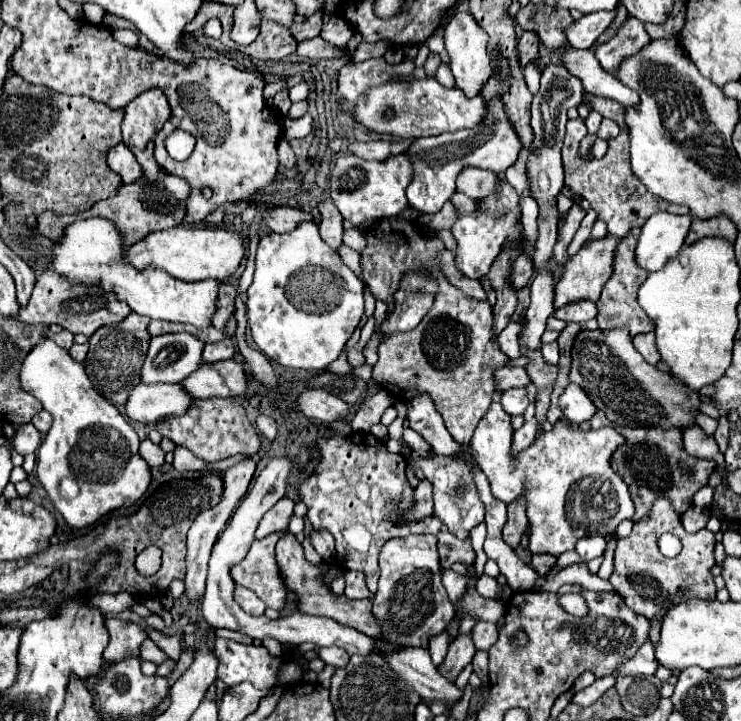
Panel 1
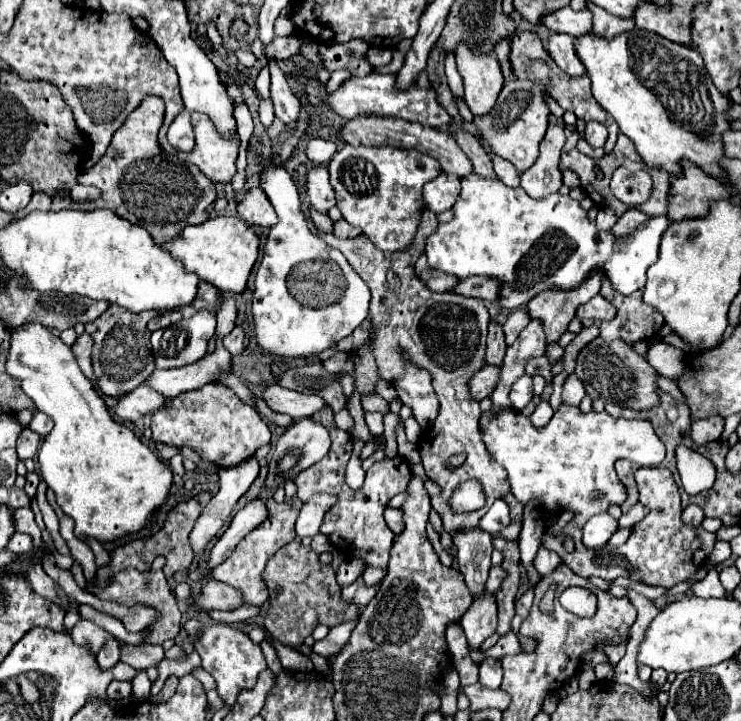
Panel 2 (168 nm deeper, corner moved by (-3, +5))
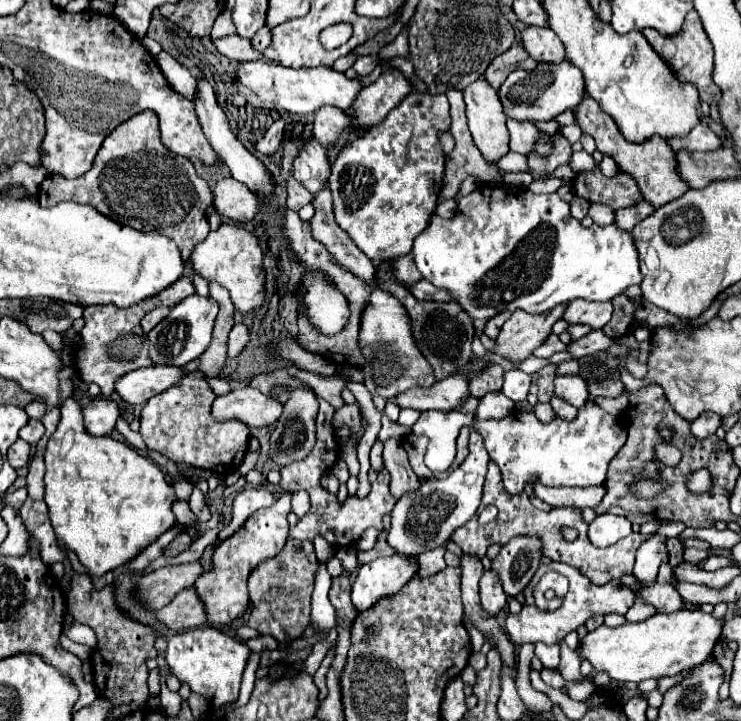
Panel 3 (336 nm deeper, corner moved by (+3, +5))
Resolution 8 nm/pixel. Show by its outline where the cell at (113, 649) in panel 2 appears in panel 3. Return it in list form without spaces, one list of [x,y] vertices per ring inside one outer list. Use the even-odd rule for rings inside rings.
[[[74,621],[74,625],[72,625],[72,629],[66,631],[66,635],[68,635],[72,641],[76,641],[76,643],[84,643],[84,645],[91,648],[95,647],[97,644],[96,633],[94,633],[92,629],[88,629],[88,627],[76,623],[76,621]]]

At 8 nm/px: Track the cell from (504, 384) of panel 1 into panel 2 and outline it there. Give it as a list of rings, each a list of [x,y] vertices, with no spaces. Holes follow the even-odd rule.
[[[482,367],[480,371],[476,371],[470,381],[468,381],[468,389],[470,389],[470,397],[474,401],[482,401],[484,397],[488,397],[494,391],[494,385],[500,377],[500,367]]]

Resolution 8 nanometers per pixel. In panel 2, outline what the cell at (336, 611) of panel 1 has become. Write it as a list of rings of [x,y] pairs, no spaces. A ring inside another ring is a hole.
[[[298,539],[284,545],[276,555],[268,559],[262,581],[266,583],[270,593],[270,607],[264,617],[264,627],[270,635],[274,635],[288,647],[302,645],[318,623],[336,627],[360,615],[360,609],[356,605],[344,605],[344,601],[340,599],[340,587],[336,583],[332,565],[322,565],[310,545]]]

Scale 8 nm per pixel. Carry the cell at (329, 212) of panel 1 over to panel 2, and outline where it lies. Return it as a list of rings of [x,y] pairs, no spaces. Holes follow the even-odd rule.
[[[312,167],[306,175],[306,193],[310,203],[316,211],[326,213],[330,207],[336,205],[334,189],[330,185],[330,175],[326,167]]]

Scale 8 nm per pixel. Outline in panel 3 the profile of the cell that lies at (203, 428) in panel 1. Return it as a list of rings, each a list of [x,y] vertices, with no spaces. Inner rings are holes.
[[[200,371],[188,373],[180,381],[180,385],[152,397],[142,407],[140,435],[144,443],[172,461],[182,461],[202,469],[212,469],[218,471],[218,475],[234,473],[248,451],[250,427],[244,425],[240,419],[216,421],[212,415],[214,399],[216,395],[208,387],[206,377]]]

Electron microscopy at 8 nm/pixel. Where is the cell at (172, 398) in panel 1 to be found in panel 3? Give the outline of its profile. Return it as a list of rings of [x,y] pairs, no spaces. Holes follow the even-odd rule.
[[[94,399],[84,407],[84,425],[92,435],[108,435],[114,431],[116,421],[122,417],[120,403],[114,399]]]

